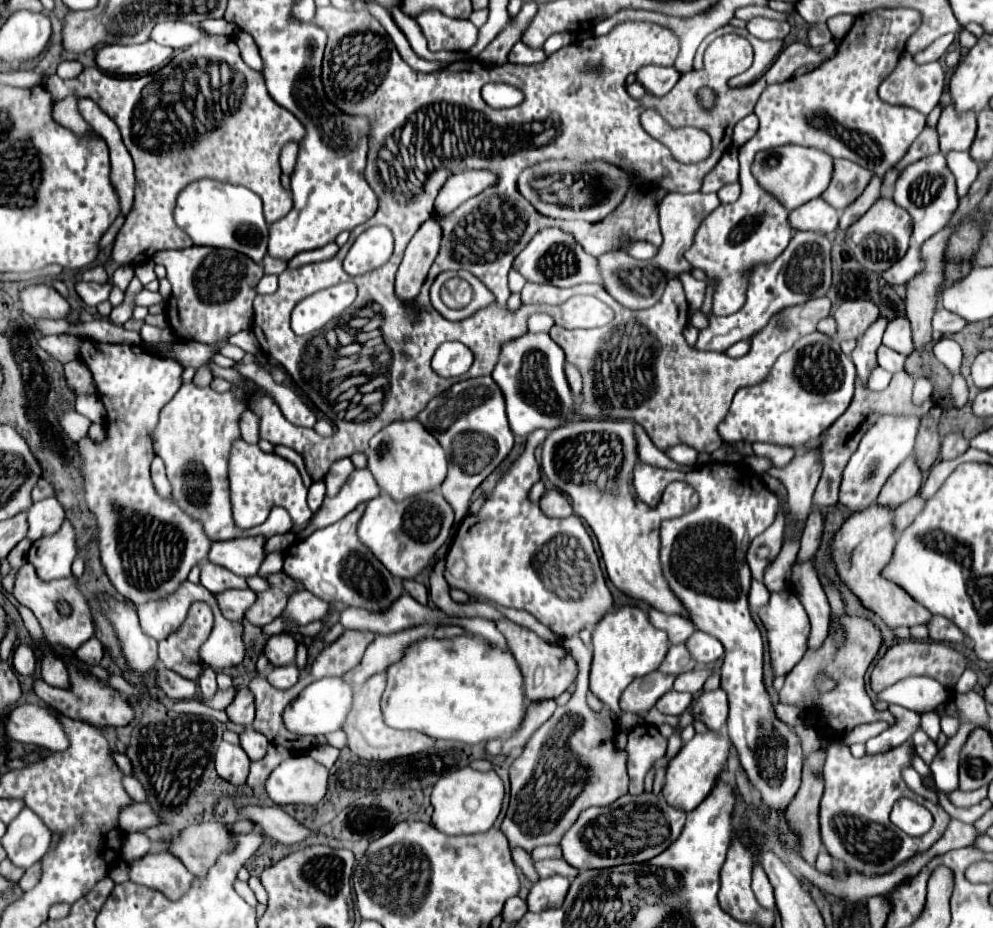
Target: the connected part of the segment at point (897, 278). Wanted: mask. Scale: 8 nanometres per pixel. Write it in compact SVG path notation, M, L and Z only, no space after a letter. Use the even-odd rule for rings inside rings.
M912 244L906 252L906 256L902 260L898 260L894 266L890 266L882 278L886 282L894 284L904 284L908 282L914 274L918 274L918 270L922 270L922 258L920 258L920 248L916 244Z

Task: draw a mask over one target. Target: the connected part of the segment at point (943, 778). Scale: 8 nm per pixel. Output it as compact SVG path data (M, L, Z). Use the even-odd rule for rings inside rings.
M962 724L956 736L948 738L946 746L938 752L934 762L930 764L930 770L934 774L934 782L939 790L951 792L959 785L960 748L966 740L966 734L976 728L974 724Z

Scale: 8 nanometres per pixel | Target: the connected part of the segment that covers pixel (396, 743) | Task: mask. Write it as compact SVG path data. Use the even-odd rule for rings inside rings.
M382 672L382 674L368 678L362 684L362 688L356 690L354 700L352 700L352 708L342 724L342 732L348 738L350 752L364 758L364 760L386 762L386 760L394 760L394 758L402 758L402 756L412 756L416 752L422 752L422 750L428 750L430 746L434 746L434 740L426 734L412 732L412 730L392 730L382 722L380 696L382 696L384 688L386 688L386 674Z

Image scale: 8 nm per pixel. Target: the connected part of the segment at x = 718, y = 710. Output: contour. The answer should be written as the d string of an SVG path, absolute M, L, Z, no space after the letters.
M722 688L714 692L702 692L690 706L694 720L702 720L708 730L718 732L728 718L728 696Z

